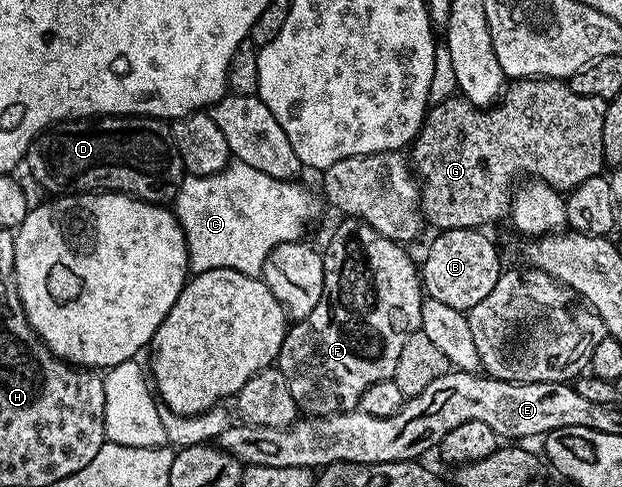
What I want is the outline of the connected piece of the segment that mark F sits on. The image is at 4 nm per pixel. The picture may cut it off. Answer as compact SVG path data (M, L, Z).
M353 218L339 219L338 229L330 236L326 248L322 252L324 262L324 290L320 302L316 302L316 310L308 314L302 320L294 320L286 329L286 337L280 346L276 366L284 374L288 386L292 390L292 398L298 403L299 409L308 416L335 416L337 412L353 412L358 408L360 398L368 386L372 386L381 380L392 380L396 374L396 362L400 358L400 350L404 350L404 342L412 332L419 331L422 326L422 301L424 299L424 289L420 275L419 265L414 264L414 260L405 252L403 245L397 240L384 238L372 226L368 226L362 220Z

